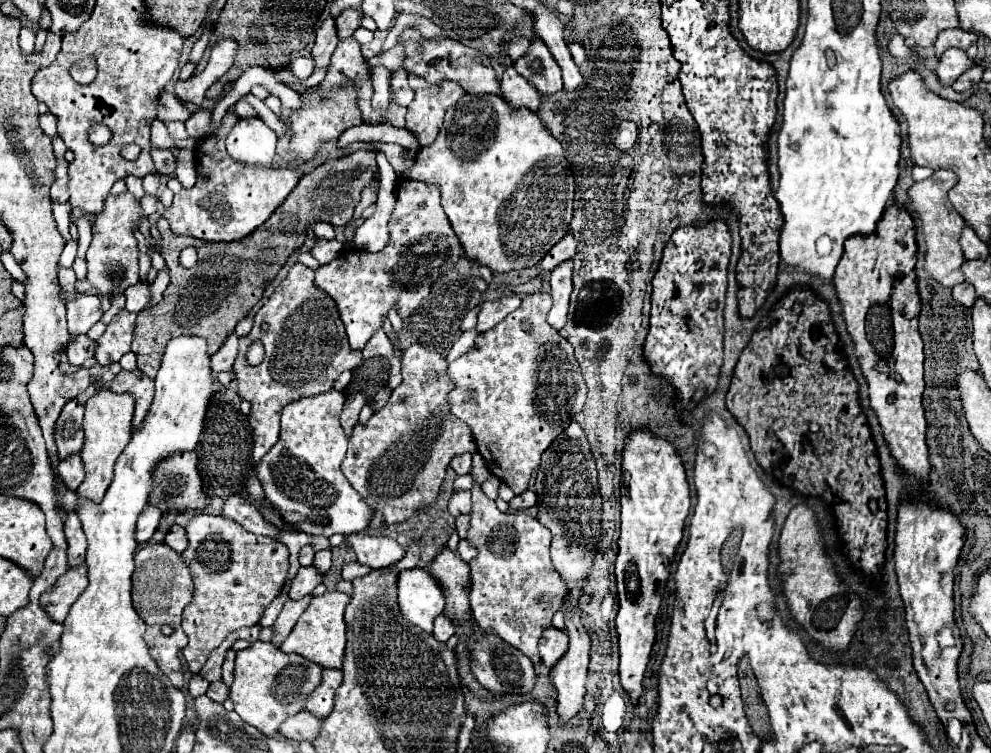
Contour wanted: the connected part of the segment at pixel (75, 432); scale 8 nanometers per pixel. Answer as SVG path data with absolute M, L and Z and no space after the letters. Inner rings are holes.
M74 398L64 408L56 422L56 446L60 458L66 458L82 450L84 430L82 430L82 412L84 406Z

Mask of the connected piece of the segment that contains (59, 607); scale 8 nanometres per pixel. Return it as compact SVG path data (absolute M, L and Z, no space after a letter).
M86 566L72 568L64 576L60 576L56 588L50 588L50 592L42 594L42 608L50 616L50 620L62 624L68 616L70 606L78 600L86 586Z

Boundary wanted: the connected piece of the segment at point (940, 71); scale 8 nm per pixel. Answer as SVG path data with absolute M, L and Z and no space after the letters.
M948 48L948 50L942 54L942 58L938 60L936 76L938 76L938 80L940 80L942 86L952 86L954 80L956 80L964 70L968 70L972 64L974 64L974 60L970 60L964 50Z

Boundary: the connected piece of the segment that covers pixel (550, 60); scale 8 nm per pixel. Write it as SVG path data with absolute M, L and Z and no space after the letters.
M538 38L532 40L528 52L518 62L514 62L514 68L518 70L518 74L526 76L526 80L530 80L540 94L554 94L562 90L560 68L554 56L550 56L546 44L542 44L542 40Z

